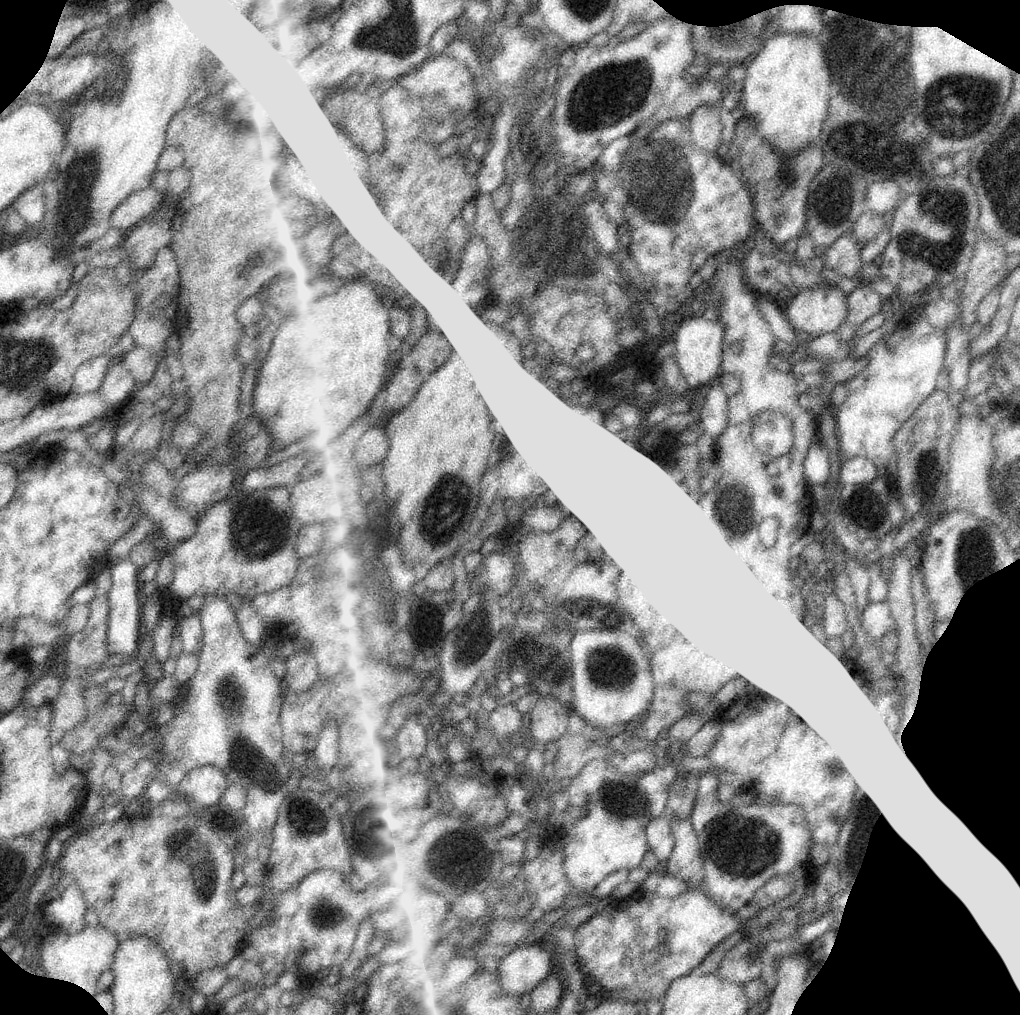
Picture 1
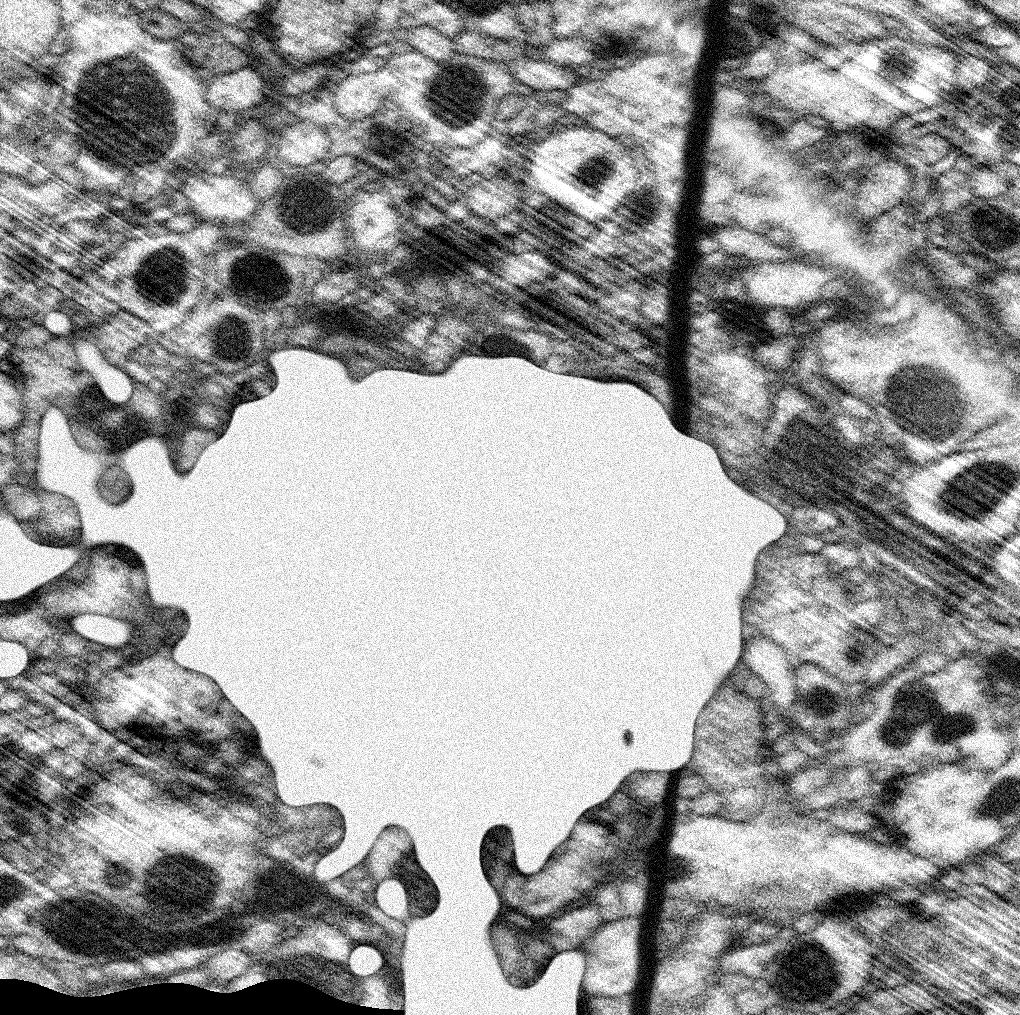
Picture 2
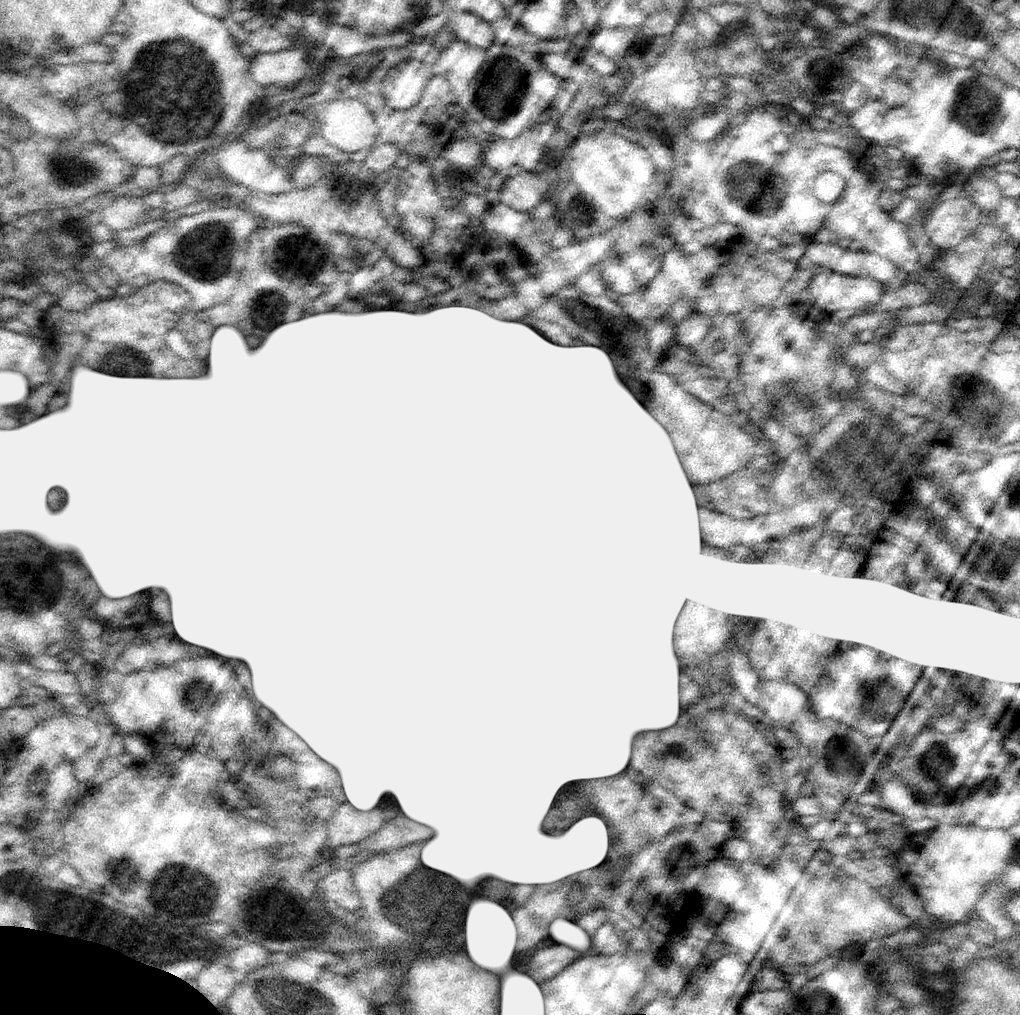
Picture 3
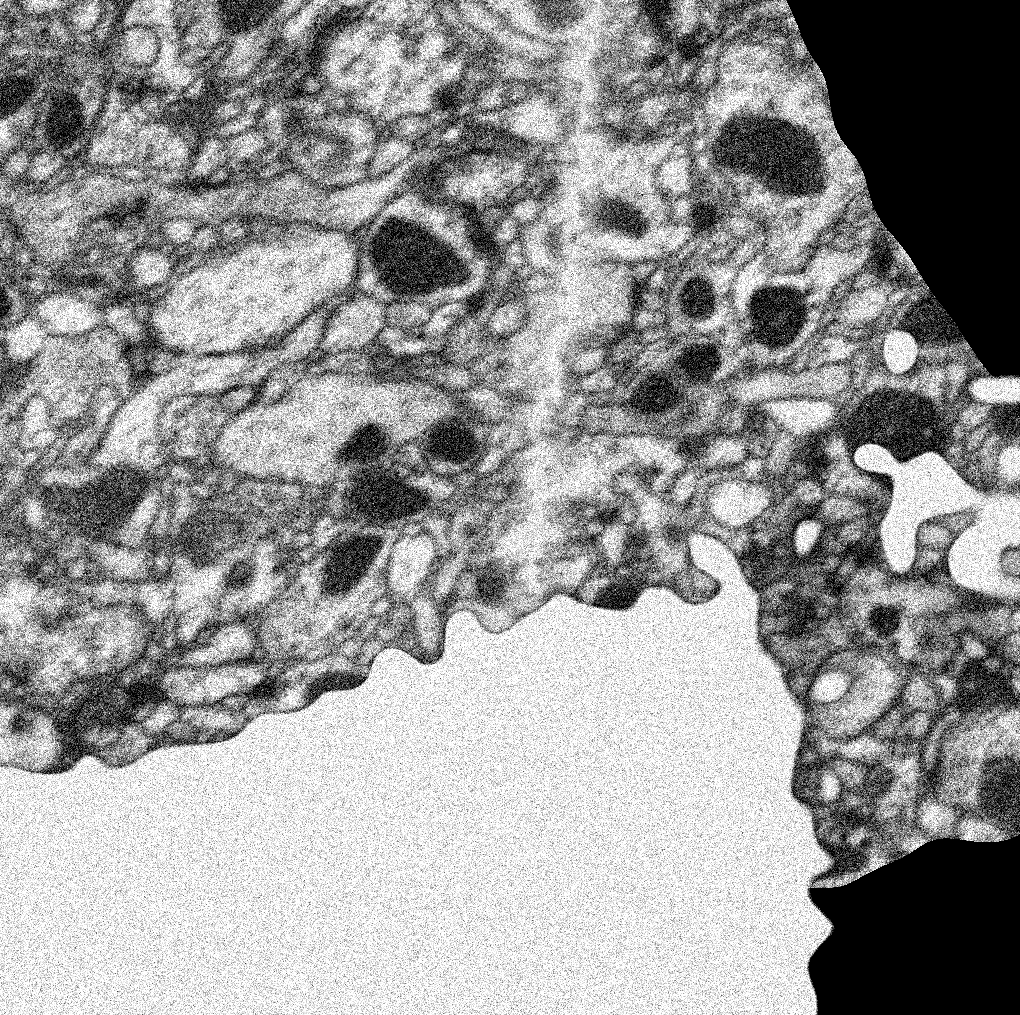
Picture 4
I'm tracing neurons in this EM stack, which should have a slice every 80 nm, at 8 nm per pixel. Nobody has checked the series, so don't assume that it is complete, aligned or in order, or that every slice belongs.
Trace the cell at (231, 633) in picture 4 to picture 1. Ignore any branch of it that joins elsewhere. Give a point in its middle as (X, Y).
(699, 354)

